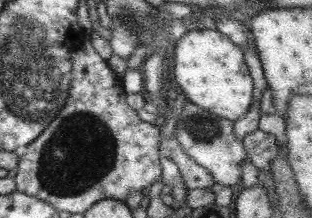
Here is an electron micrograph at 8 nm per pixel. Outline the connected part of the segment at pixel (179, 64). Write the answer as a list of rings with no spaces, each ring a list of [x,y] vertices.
[[[190,30],[175,42],[173,77],[191,104],[217,117],[237,121],[251,105],[252,78],[241,49],[216,30]]]

